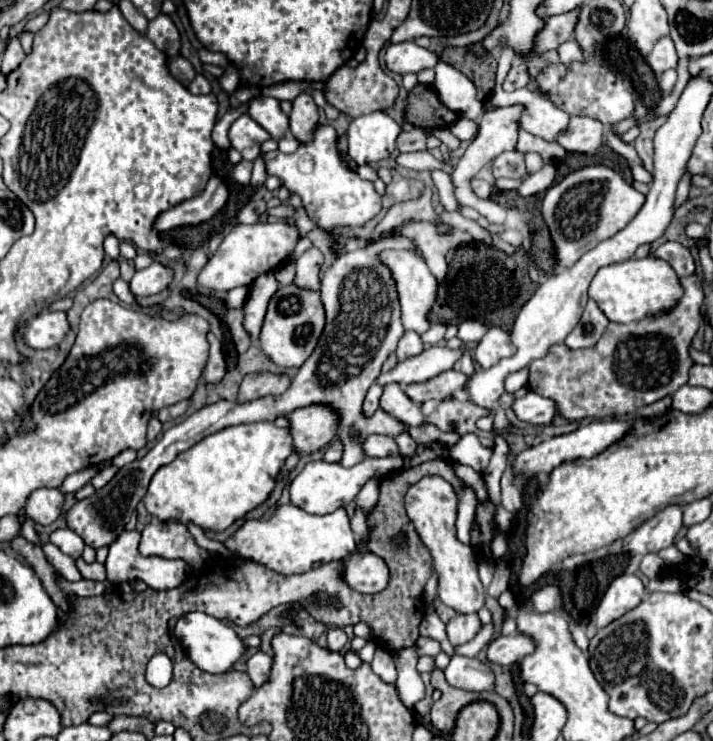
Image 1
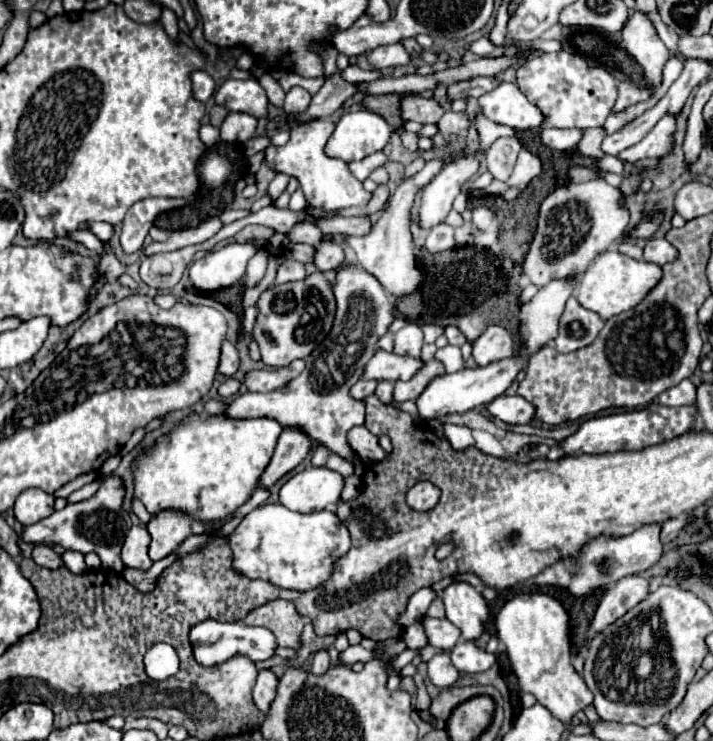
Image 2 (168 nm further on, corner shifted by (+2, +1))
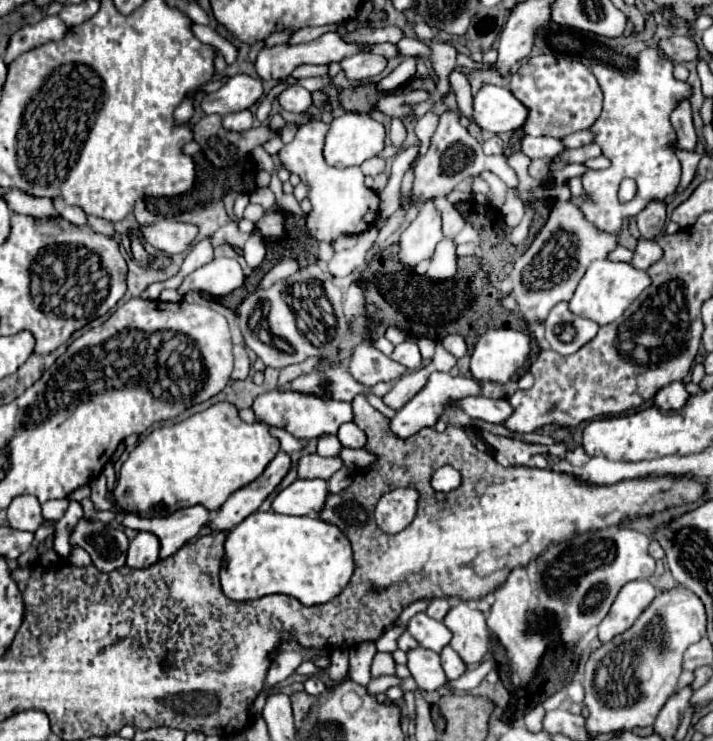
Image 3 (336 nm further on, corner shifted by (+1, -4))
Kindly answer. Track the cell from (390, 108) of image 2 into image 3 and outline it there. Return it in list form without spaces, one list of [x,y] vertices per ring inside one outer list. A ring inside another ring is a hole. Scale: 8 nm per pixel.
[[[364,83],[364,85],[356,85],[350,89],[342,89],[338,95],[340,105],[346,111],[356,111],[356,113],[370,113],[374,111],[374,105],[378,101],[378,89],[376,83]]]

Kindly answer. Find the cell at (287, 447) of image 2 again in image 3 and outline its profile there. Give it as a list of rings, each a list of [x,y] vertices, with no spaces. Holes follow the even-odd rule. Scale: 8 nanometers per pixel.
[[[280,451],[264,469],[264,473],[254,479],[252,483],[248,483],[246,487],[234,491],[228,501],[214,513],[212,521],[208,523],[212,533],[220,533],[220,531],[228,531],[234,525],[238,525],[240,521],[244,521],[248,515],[252,515],[262,501],[276,489],[276,485],[282,481],[282,477],[288,473],[290,469],[290,457]]]

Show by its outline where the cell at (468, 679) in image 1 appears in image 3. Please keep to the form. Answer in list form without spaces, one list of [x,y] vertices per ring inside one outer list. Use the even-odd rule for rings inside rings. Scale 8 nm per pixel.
[[[416,647],[416,649],[410,649],[406,655],[408,655],[406,665],[408,665],[408,669],[420,689],[434,691],[446,683],[446,675],[442,673],[438,653]]]

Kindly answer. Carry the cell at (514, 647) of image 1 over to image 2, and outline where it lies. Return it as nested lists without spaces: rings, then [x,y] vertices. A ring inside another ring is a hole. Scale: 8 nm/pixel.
[[[459,642],[451,652],[451,660],[459,672],[477,674],[489,670],[497,662],[497,654],[491,654],[485,648],[475,646],[475,642]]]

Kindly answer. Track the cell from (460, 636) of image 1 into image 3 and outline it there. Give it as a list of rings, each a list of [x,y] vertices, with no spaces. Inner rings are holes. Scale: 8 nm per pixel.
[[[416,613],[408,625],[406,625],[408,633],[418,641],[420,647],[436,651],[442,649],[444,645],[450,643],[450,629],[446,629],[446,625],[442,621],[436,621],[432,617],[428,617],[426,613]]]

